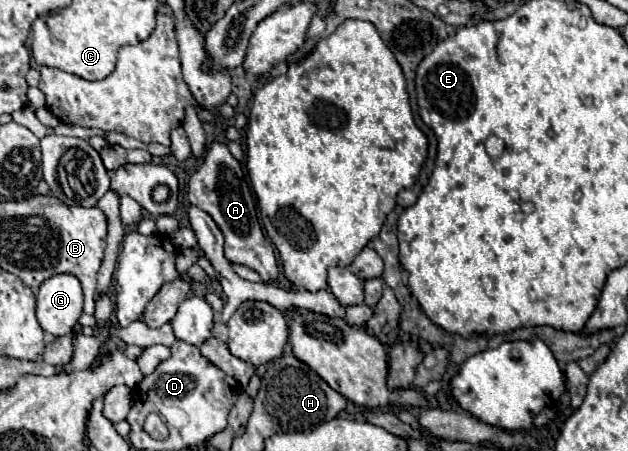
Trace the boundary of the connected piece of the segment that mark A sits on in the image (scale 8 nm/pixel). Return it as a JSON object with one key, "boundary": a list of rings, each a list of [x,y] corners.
{"boundary":[[[212,142],[202,166],[190,178],[188,200],[194,206],[208,212],[212,220],[218,224],[218,228],[226,238],[224,254],[232,264],[242,264],[252,270],[260,270],[260,276],[264,282],[274,282],[278,278],[280,270],[274,254],[274,244],[262,234],[262,228],[256,216],[256,198],[252,194],[250,184],[244,178],[240,162],[230,154],[226,144]]]}

